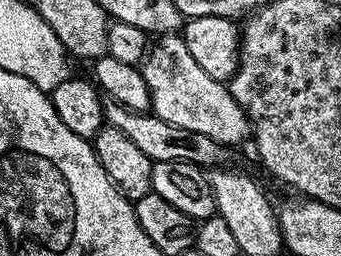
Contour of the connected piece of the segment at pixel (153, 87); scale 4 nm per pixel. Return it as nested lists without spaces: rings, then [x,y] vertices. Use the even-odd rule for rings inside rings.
[[[178,33],[164,34],[159,42],[150,47],[149,53],[141,63],[145,84],[151,93],[151,110],[161,120],[177,124],[177,128],[189,128],[189,132],[201,132],[209,140],[217,140],[225,148],[238,142],[248,141],[253,127],[251,119],[233,100],[230,89],[224,83],[213,80],[197,65],[197,60],[189,56],[182,37]]]

